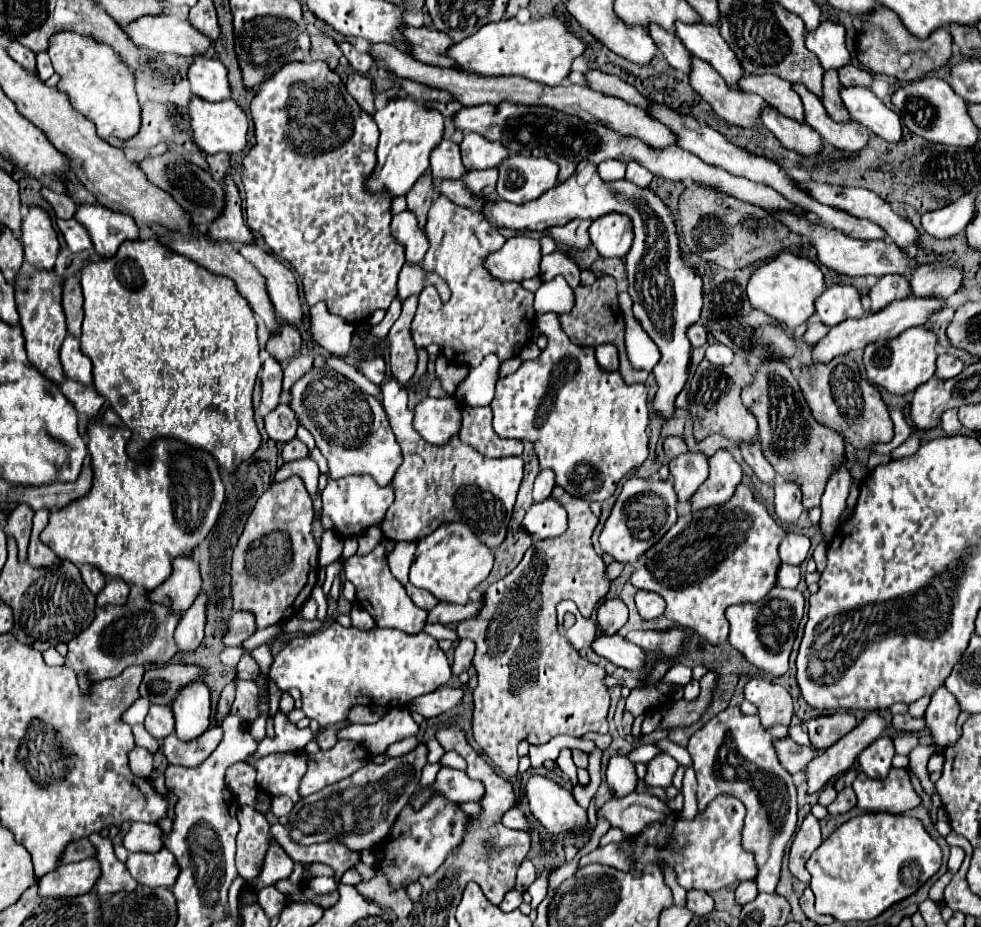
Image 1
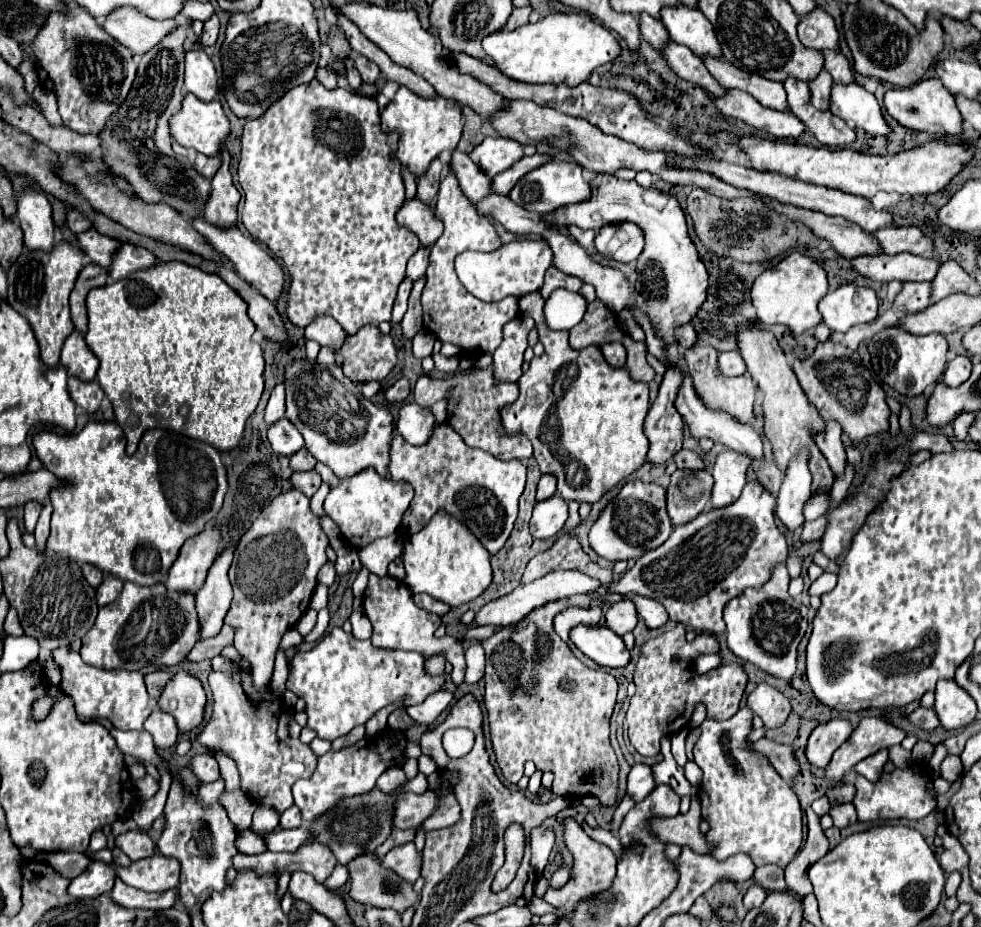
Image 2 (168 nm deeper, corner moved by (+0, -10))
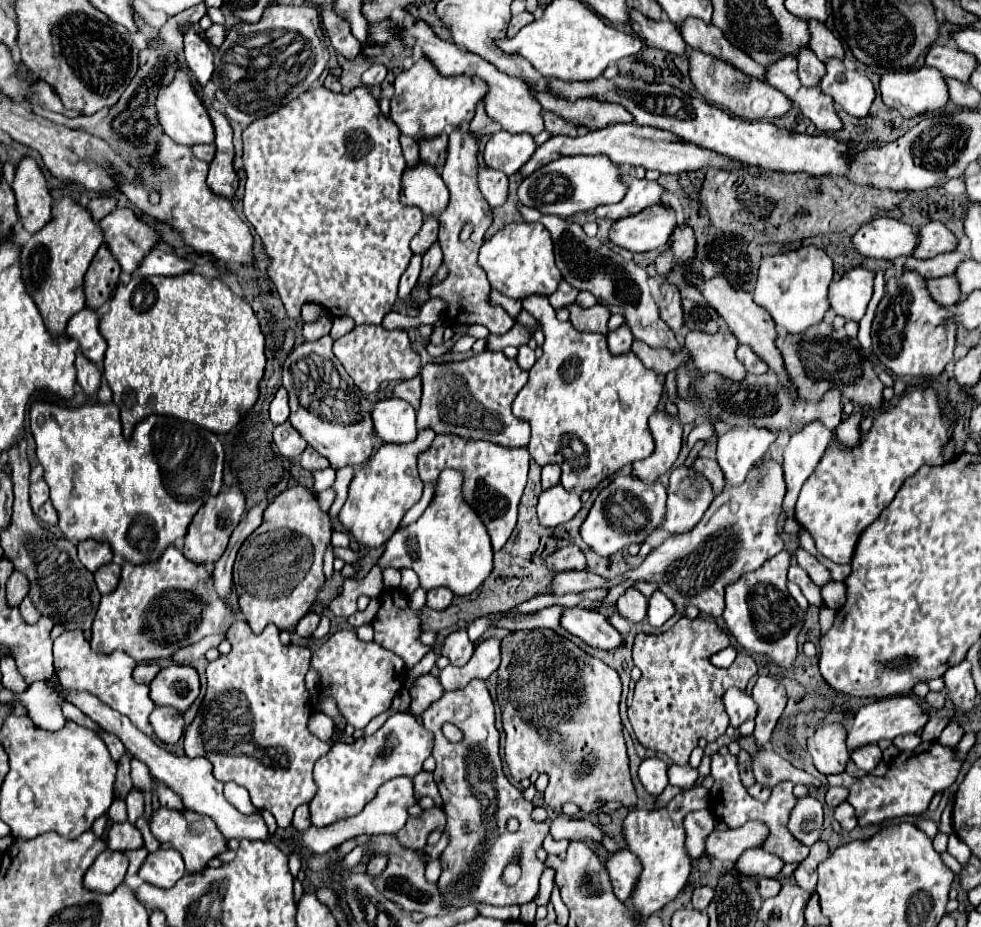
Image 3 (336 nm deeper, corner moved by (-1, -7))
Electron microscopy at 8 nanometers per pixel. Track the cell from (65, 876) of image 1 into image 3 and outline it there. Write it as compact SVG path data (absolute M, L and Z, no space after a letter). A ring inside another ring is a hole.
M105 849L95 863L87 869L85 877L83 877L83 885L89 891L97 891L97 893L111 893L117 885L121 885L125 873L127 873L127 857L123 857L123 853L119 851L111 851Z

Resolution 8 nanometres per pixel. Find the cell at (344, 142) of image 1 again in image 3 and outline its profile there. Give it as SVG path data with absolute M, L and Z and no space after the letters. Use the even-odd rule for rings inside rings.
M323 85L313 87L307 93L301 93L295 101L287 103L285 107L271 113L269 117L253 121L243 131L243 167L247 173L243 213L247 221L253 225L253 229L257 231L257 235L261 237L265 251L271 257L269 277L281 295L281 301L285 305L289 319L299 319L301 307L305 303L317 303L317 305L323 305L323 309L327 309L327 313L333 317L351 317L355 325L363 325L363 323L381 325L383 317L393 309L395 299L397 299L399 277L403 275L403 271L409 265L409 259L413 257L409 243L415 237L415 233L419 233L419 227L423 227L423 213L415 207L403 207L399 203L401 175L407 167L403 153L401 153L399 137L401 137L399 127L395 127L393 121L381 113L377 99L371 95L367 87L357 87L347 93L331 93Z

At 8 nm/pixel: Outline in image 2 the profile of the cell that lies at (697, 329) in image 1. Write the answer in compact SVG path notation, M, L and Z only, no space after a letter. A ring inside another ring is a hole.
M684 324L684 326L678 326L676 328L676 342L678 346L684 350L684 348L690 348L690 344L694 344L698 338L694 336L694 328L692 324Z

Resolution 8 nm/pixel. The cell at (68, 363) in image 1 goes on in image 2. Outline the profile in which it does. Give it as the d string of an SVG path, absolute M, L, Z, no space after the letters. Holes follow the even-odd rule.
M74 330L62 346L60 364L64 364L64 368L68 370L70 376L78 376L80 380L90 380L96 376L100 362L94 356L94 352L88 348L84 334Z

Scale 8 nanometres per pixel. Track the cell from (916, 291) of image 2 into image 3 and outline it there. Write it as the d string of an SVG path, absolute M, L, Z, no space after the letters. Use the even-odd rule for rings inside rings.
M953 275L929 279L927 281L927 291L935 299L935 303L939 303L943 307L949 307L949 305L959 301L959 283Z

